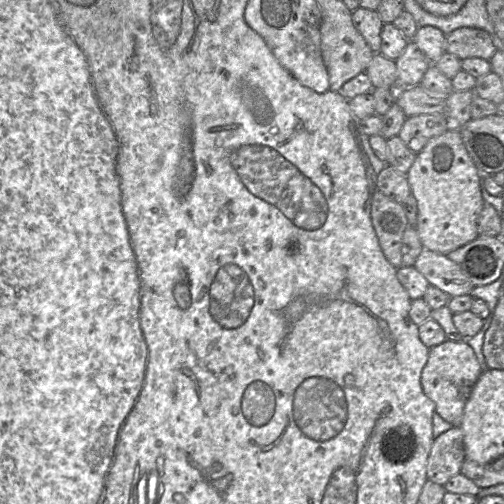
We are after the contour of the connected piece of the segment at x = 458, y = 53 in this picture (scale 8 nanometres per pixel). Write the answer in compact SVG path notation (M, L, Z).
M461 27L446 36L445 51L460 60L478 57L490 62L496 50L490 34L480 28Z

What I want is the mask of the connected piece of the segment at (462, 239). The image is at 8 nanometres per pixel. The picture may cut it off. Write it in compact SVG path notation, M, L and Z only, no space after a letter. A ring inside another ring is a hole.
M451 126L427 142L416 154L407 179L417 201L416 230L425 249L447 255L479 236L477 222L485 203L481 195L479 172L457 127Z

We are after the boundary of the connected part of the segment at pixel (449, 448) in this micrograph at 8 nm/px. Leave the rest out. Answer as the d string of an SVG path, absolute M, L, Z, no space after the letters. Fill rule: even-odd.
M454 426L434 438L427 461L427 479L444 486L451 477L460 473L465 456L463 431L460 426Z

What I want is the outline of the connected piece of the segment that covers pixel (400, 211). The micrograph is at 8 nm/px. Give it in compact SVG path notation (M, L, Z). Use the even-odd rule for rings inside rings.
M377 189L372 198L371 220L386 259L401 268L402 237L408 227L403 206Z

